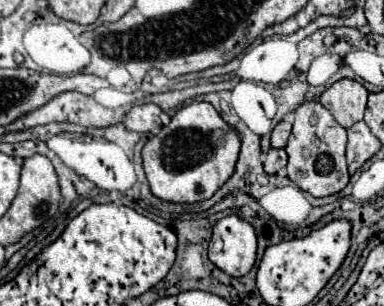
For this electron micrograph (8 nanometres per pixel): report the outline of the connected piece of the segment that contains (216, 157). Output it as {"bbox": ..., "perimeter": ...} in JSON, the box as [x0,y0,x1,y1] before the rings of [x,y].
{"bbox":[143,101,239,203],"perimeter":[[[193,101],[177,109],[171,123],[143,147],[143,168],[155,197],[169,203],[199,203],[215,195],[235,171],[239,135],[209,101]]]}

